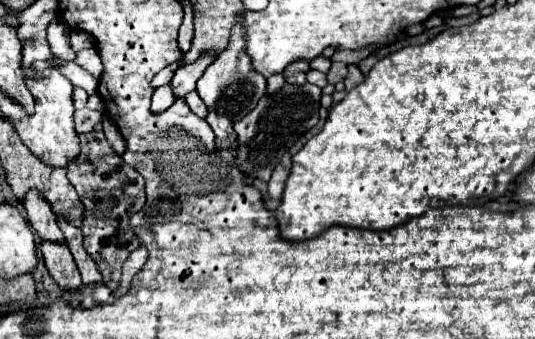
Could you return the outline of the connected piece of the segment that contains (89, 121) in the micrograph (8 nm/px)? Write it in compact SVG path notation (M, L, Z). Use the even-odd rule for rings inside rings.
M79 109L75 111L75 131L77 133L89 133L93 127L101 121L101 111L91 111L91 109Z

